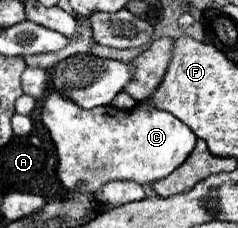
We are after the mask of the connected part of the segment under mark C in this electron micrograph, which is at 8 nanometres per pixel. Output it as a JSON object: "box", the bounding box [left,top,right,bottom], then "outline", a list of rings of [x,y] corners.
{"box":[21,67,195,191],"outline":[[[25,67],[21,85],[25,95],[41,103],[41,121],[49,129],[59,157],[57,173],[69,191],[75,189],[79,181],[85,183],[87,191],[99,191],[113,179],[131,179],[149,185],[173,173],[195,147],[195,133],[153,103],[143,101],[129,111],[111,105],[83,109],[61,91],[51,89],[49,71],[41,67]]]}

